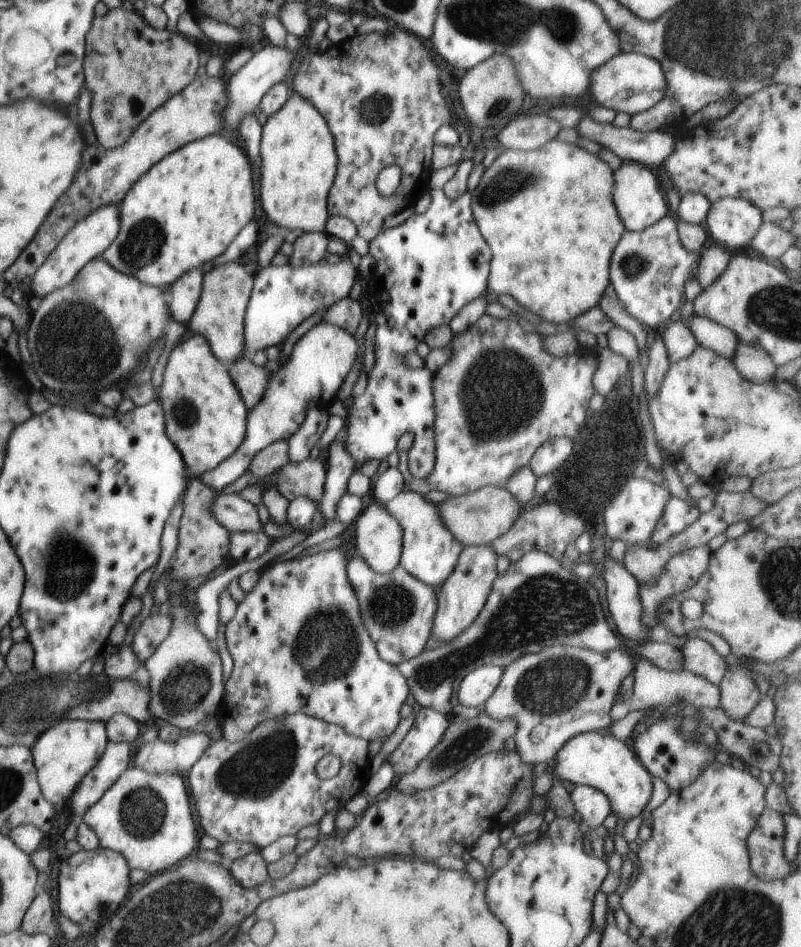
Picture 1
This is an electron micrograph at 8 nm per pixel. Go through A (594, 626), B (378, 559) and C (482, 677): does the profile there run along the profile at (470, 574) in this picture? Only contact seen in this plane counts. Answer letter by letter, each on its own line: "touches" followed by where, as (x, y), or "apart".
A: touches (477, 614)
B: apart
C: apart

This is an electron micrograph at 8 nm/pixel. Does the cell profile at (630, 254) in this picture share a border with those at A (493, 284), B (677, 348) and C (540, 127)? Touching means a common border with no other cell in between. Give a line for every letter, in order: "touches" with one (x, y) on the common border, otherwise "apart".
A: touches (611, 255)
B: touches (669, 322)
C: apart

